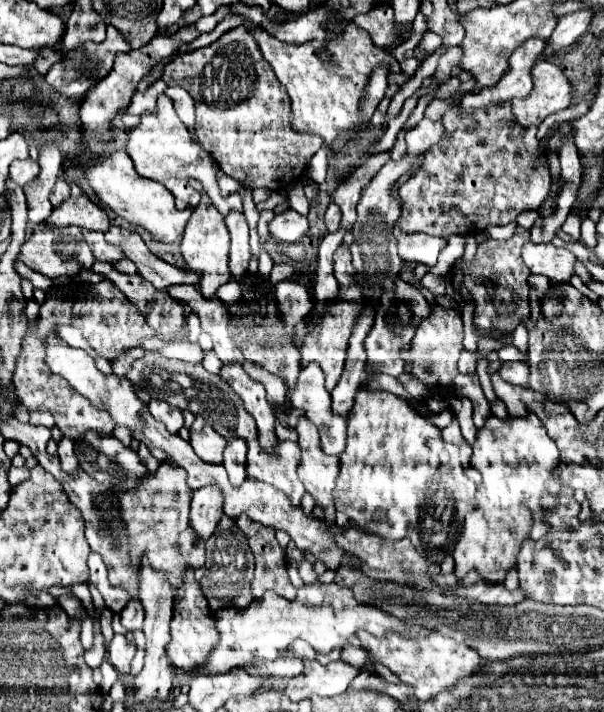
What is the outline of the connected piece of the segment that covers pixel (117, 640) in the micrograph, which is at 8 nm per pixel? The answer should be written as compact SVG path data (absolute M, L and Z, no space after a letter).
M114 635L114 639L108 645L108 661L122 675L130 673L130 661L132 661L134 653L136 653L136 647L132 643L128 643L124 635Z

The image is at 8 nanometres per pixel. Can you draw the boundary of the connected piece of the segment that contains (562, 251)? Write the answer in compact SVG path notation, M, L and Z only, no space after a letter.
M528 241L522 249L522 257L532 273L546 275L554 283L566 283L574 275L576 255L566 247L556 247L552 243L536 245Z

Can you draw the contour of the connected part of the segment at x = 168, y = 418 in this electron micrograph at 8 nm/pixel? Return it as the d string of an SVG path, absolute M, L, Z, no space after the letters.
M152 399L152 401L154 401L154 417L158 417L168 427L172 427L172 433L178 433L178 429L184 425L182 411L168 405L164 399Z

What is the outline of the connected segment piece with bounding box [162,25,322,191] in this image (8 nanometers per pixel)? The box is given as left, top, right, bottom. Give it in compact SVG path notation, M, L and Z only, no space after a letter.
M244 25L230 29L208 47L174 57L164 67L162 79L170 87L178 85L190 93L196 103L196 135L200 145L214 157L220 171L234 177L246 189L286 189L292 181L304 177L308 161L322 147L320 137L300 135L292 129L288 93L286 89L282 89L282 85L278 85L274 71L270 69L270 65L266 65L266 59L262 57L252 33Z

